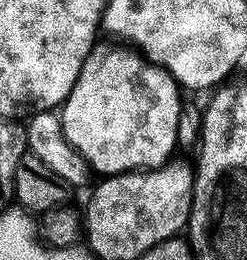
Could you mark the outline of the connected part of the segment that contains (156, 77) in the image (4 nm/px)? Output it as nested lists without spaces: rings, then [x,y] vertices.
[[[89,62],[82,66],[78,82],[74,82],[74,90],[64,99],[59,109],[60,125],[64,136],[74,146],[74,150],[87,162],[93,173],[100,172],[101,177],[120,176],[124,172],[138,172],[149,168],[161,168],[173,159],[172,151],[177,151],[176,135],[178,134],[178,118],[182,101],[182,89],[176,79],[165,68],[156,68],[152,76],[152,105],[143,116],[136,112],[132,105],[132,92],[124,88],[132,80],[132,68],[128,64],[96,64]]]

